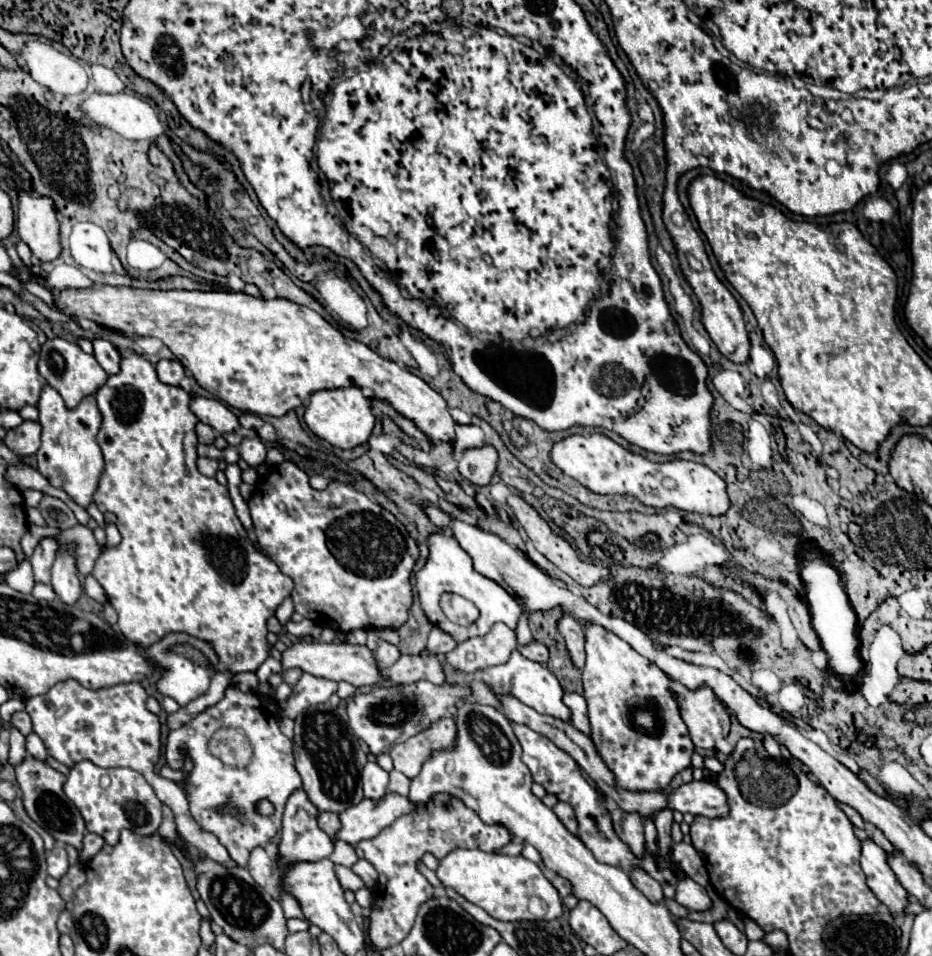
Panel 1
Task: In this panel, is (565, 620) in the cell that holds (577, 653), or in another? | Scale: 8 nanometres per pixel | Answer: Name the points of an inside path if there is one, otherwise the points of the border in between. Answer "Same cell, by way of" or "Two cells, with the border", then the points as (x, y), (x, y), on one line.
Same cell, by way of (568, 635)

